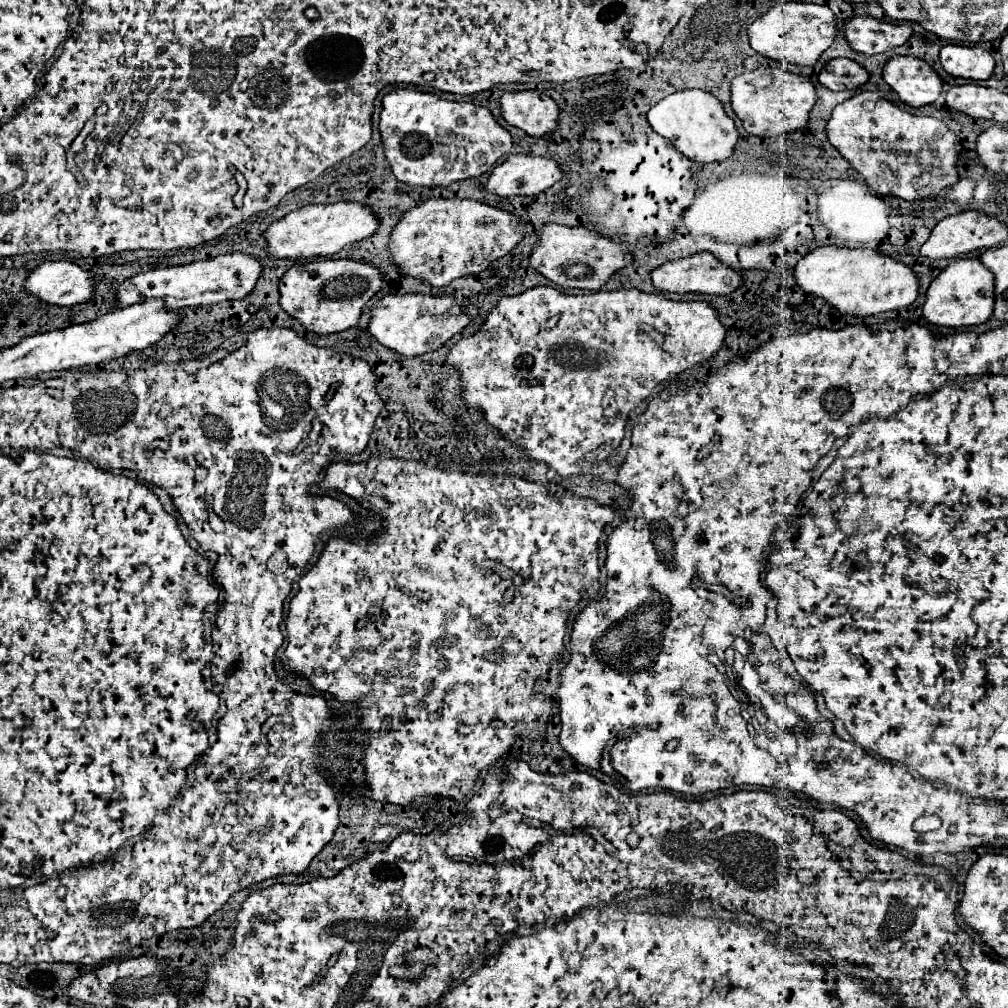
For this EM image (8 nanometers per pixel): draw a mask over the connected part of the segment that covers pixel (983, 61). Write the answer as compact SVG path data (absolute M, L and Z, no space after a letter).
M948 43L940 51L940 63L948 75L974 81L988 79L994 71L994 57L982 47Z

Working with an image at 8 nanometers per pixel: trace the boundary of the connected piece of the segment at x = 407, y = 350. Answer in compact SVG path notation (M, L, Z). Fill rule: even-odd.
M406 293L406 295L386 295L384 299L380 299L378 305L372 309L368 329L372 337L378 339L384 347L400 355L416 357L440 349L450 337L462 333L462 329L468 323L470 315L464 311L462 305L456 303L454 295L434 297L422 293Z

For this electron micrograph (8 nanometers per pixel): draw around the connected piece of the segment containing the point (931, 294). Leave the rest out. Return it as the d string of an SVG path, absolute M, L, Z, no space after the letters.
M954 259L930 283L924 303L924 319L940 327L970 327L986 323L994 313L994 275L980 263L980 259Z

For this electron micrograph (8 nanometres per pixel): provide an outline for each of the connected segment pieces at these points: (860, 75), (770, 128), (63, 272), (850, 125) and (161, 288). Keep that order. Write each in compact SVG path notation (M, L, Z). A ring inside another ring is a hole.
M834 59L828 63L826 69L820 71L818 79L824 87L832 89L832 91L842 91L842 89L858 89L860 85L864 85L868 81L868 71L850 61L850 59Z
M756 69L752 73L734 77L730 101L732 101L734 113L742 119L742 127L750 135L776 137L782 133L798 131L808 123L810 109L816 103L816 91L814 91L814 85L802 75L794 75L782 69ZM766 73L772 75L772 83L768 87L762 87L758 85L758 79Z
M46 261L30 271L26 289L50 305L72 307L94 297L96 275L72 261Z
M862 91L834 107L826 125L828 141L864 177L866 185L880 195L906 201L936 197L940 189L958 183L956 135L946 123L932 117L918 117L872 91Z
M230 253L230 255L218 255L204 261L194 261L188 265L178 267L166 267L166 269L154 269L140 273L132 279L126 279L118 287L118 309L128 307L132 303L148 301L150 297L160 297L168 305L168 309L184 309L184 307L198 307L198 305L214 305L228 299L242 299L246 297L254 287L256 281L262 275L262 263L260 259L248 255L248 253Z

